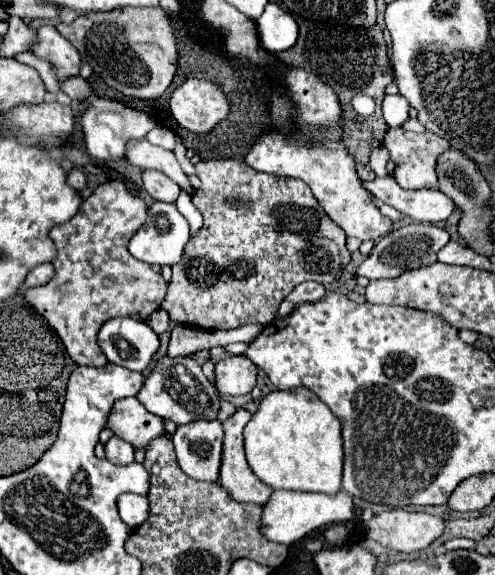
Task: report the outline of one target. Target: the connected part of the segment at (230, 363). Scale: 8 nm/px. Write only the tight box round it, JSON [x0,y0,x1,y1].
[215,356,257,394]

